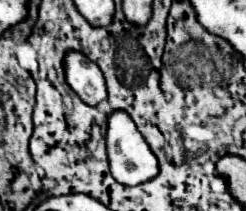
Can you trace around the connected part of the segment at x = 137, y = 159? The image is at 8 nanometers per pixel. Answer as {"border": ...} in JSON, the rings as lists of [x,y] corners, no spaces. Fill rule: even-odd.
{"border":[[[112,112],[110,114],[108,134],[106,134],[106,148],[108,148],[108,160],[110,160],[112,176],[124,186],[136,186],[136,184],[148,182],[148,180],[156,178],[158,172],[160,172],[156,154],[150,150],[148,142],[138,132],[132,118],[126,116],[126,112]]]}

